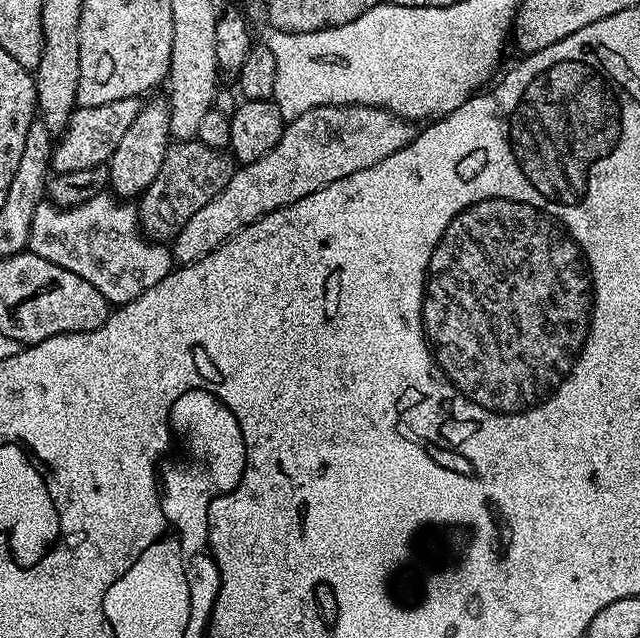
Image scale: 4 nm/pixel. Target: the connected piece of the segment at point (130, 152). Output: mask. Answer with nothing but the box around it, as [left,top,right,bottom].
[108,99,171,198]

